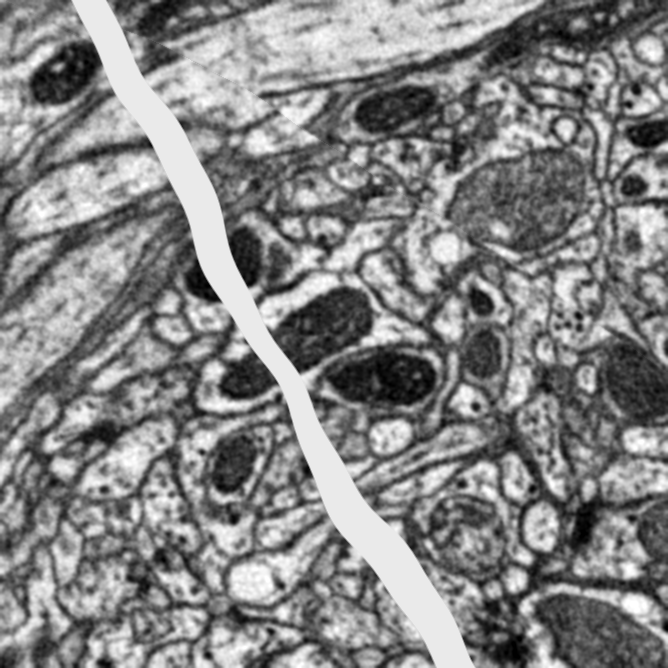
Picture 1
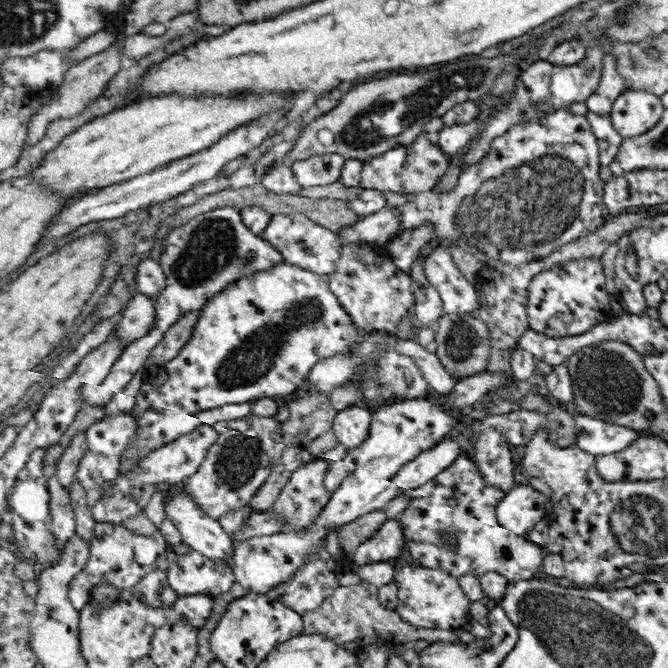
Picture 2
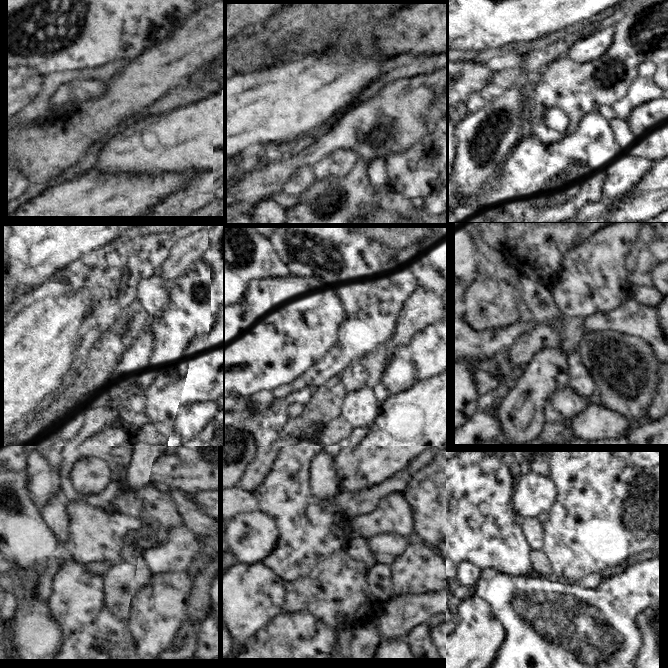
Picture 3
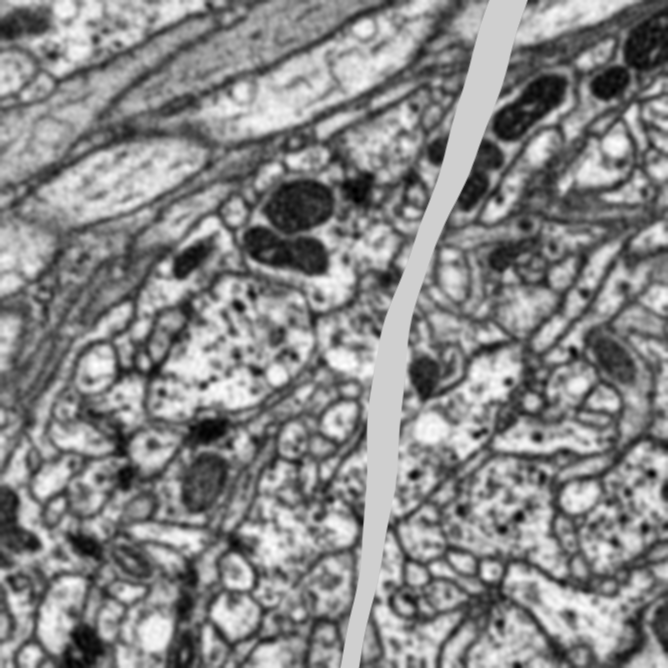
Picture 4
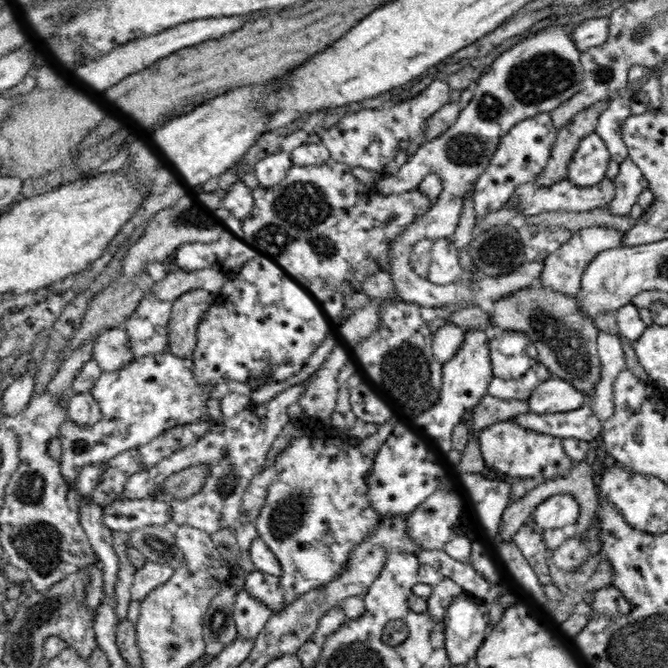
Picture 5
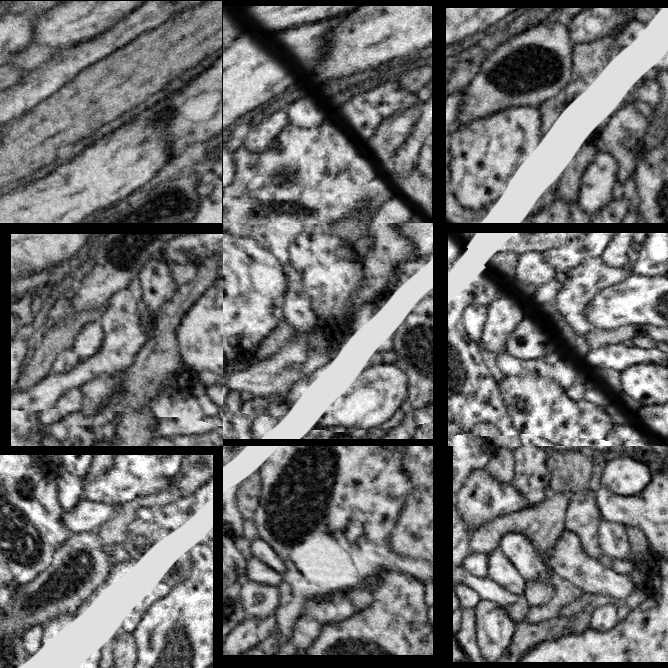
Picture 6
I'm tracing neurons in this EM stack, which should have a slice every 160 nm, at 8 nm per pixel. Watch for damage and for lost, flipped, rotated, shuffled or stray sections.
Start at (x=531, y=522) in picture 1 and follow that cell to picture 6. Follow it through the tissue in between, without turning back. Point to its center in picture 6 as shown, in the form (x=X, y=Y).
(x=627, y=476)

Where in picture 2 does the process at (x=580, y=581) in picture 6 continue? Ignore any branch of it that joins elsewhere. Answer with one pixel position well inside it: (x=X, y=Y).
(x=469, y=528)

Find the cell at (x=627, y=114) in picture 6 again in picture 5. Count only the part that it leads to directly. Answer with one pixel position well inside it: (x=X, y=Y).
(x=610, y=127)

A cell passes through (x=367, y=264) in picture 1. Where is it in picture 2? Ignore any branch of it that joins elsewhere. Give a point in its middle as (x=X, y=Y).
(x=378, y=296)

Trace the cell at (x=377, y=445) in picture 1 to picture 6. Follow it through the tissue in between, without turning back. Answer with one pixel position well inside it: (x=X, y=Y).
(x=367, y=400)

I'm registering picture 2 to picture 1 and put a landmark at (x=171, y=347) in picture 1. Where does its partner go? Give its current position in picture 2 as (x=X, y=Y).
(x=164, y=331)

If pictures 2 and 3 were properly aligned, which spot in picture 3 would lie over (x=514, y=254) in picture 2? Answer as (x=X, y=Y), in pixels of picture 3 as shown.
(x=527, y=234)

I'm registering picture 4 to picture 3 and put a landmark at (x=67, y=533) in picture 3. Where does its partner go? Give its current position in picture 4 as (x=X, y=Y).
(x=62, y=552)

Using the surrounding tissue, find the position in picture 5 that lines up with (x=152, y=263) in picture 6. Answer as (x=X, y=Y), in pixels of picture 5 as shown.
(x=171, y=266)

